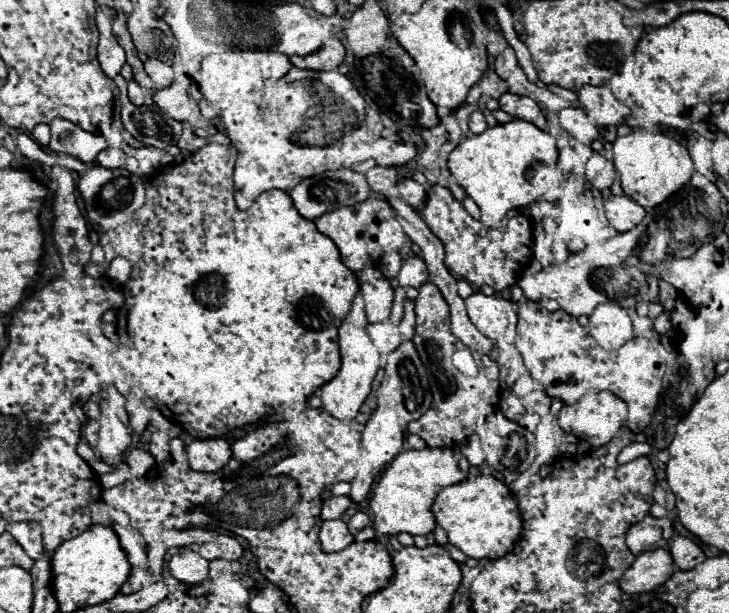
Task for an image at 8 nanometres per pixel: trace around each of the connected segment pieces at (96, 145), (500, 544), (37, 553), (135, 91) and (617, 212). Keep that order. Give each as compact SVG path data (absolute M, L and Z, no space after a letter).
M53 120L51 124L51 144L49 150L57 154L69 154L81 162L93 162L101 150L107 148L107 142L101 134L83 132L69 120Z
M485 474L467 476L465 480L439 490L431 504L431 514L435 524L445 530L453 546L459 548L465 556L477 560L503 556L521 532L517 500L511 494L511 488L501 480Z
M11 522L7 532L21 544L21 548L33 558L43 558L43 542L41 542L41 528L35 522Z
M135 80L129 82L129 100L135 106L143 106L143 102L145 102L145 92L143 92L143 88Z
M627 194L607 198L605 212L607 212L611 226L615 226L619 232L627 232L627 230L635 228L645 214L645 210Z

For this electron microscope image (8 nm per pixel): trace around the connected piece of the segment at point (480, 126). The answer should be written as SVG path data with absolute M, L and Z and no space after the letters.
M473 112L471 116L469 116L469 130L473 132L473 134L477 134L477 132L483 132L487 128L487 124L485 124L485 116L483 116L483 112Z

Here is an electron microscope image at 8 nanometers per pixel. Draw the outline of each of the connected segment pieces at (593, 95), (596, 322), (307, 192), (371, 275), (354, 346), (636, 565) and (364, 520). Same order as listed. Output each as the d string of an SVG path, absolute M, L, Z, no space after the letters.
M583 86L579 90L579 104L601 126L623 124L633 114L631 108L615 98L609 86Z
M603 302L589 316L589 334L605 350L615 350L633 336L631 316L625 308Z
M341 168L341 170L333 170L333 172L323 172L319 176L309 176L303 178L291 192L289 192L293 206L297 208L297 212L307 218L307 220L315 220L331 210L337 208L351 208L363 200L369 198L369 186L365 182L363 174L357 174L349 168Z
M373 266L363 268L357 274L359 282L359 294L365 300L365 310L369 322L383 322L389 318L391 304L395 290L391 288L391 282Z
M345 320L339 326L339 346L341 346L341 368L331 380L327 380L319 388L319 396L323 408L329 414L333 414L339 420L351 420L371 390L371 382L379 370L379 352L363 328L357 328Z
M657 548L657 550L641 552L619 580L619 588L625 594L647 592L669 578L671 566L673 564L667 550Z
M357 512L357 514L349 520L349 532L351 532L351 534L359 532L359 530L365 528L365 526L369 526L369 516L363 514L363 512Z

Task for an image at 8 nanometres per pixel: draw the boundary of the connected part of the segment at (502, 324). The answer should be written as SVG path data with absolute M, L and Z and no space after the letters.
M475 292L465 300L467 314L471 322L491 340L507 330L507 316L497 304L495 296L485 296L483 292Z

